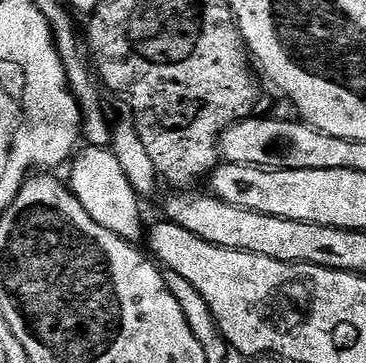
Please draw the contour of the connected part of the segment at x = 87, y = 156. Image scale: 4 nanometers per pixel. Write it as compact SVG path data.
M84 147L71 158L72 181L70 188L73 195L86 207L86 215L98 223L98 227L106 227L114 235L133 243L141 240L140 205L141 198L137 197L134 187L130 187L130 179L122 175L122 167L118 167L118 159L112 154L111 148L98 149Z

